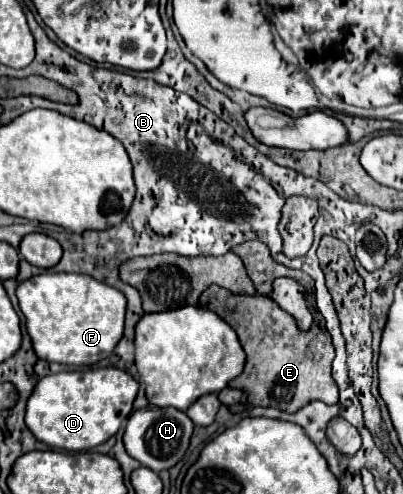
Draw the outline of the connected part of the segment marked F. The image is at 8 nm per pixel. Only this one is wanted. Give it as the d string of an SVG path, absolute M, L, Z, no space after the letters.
M41 273L17 287L19 307L27 317L27 329L39 359L63 365L95 365L111 355L123 337L125 295L81 273Z

